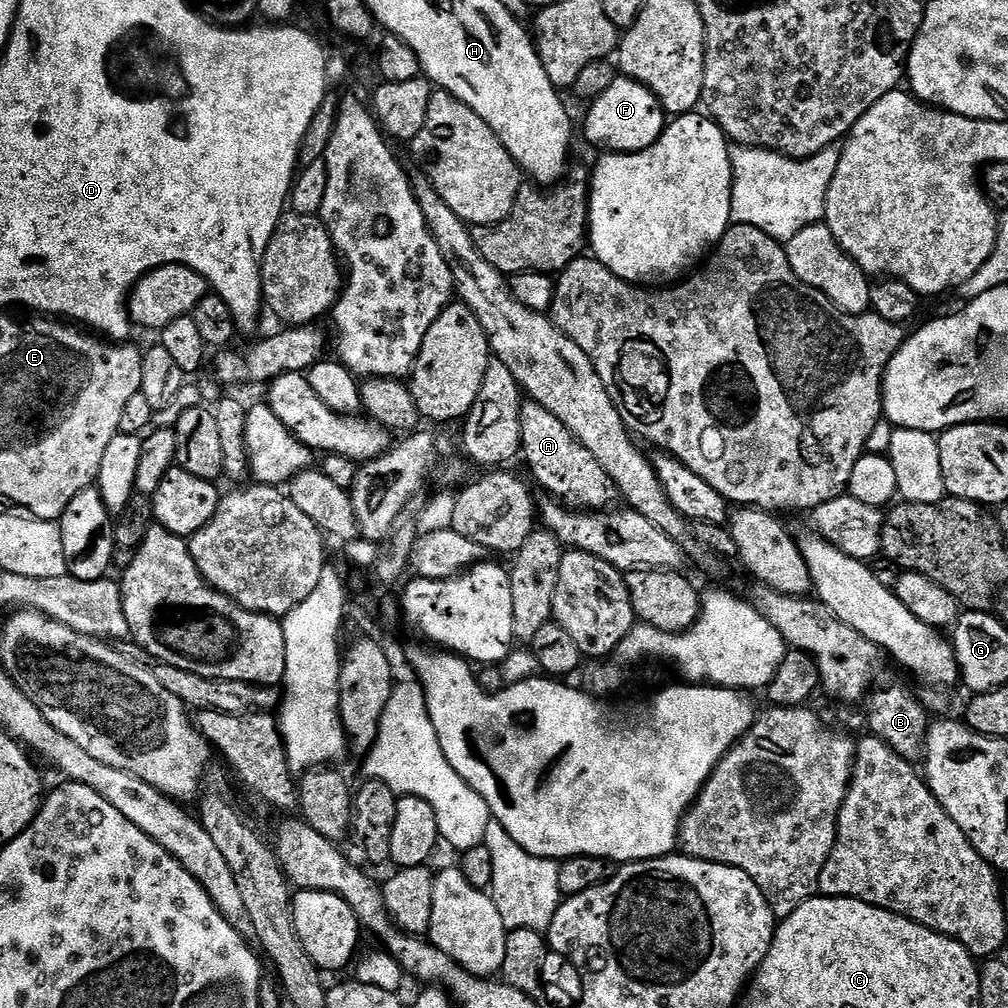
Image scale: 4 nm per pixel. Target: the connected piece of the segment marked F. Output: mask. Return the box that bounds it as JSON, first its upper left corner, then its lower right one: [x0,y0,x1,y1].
[584,78,666,153]

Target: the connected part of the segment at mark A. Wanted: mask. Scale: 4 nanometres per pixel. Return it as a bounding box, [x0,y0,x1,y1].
[520,402,618,510]

